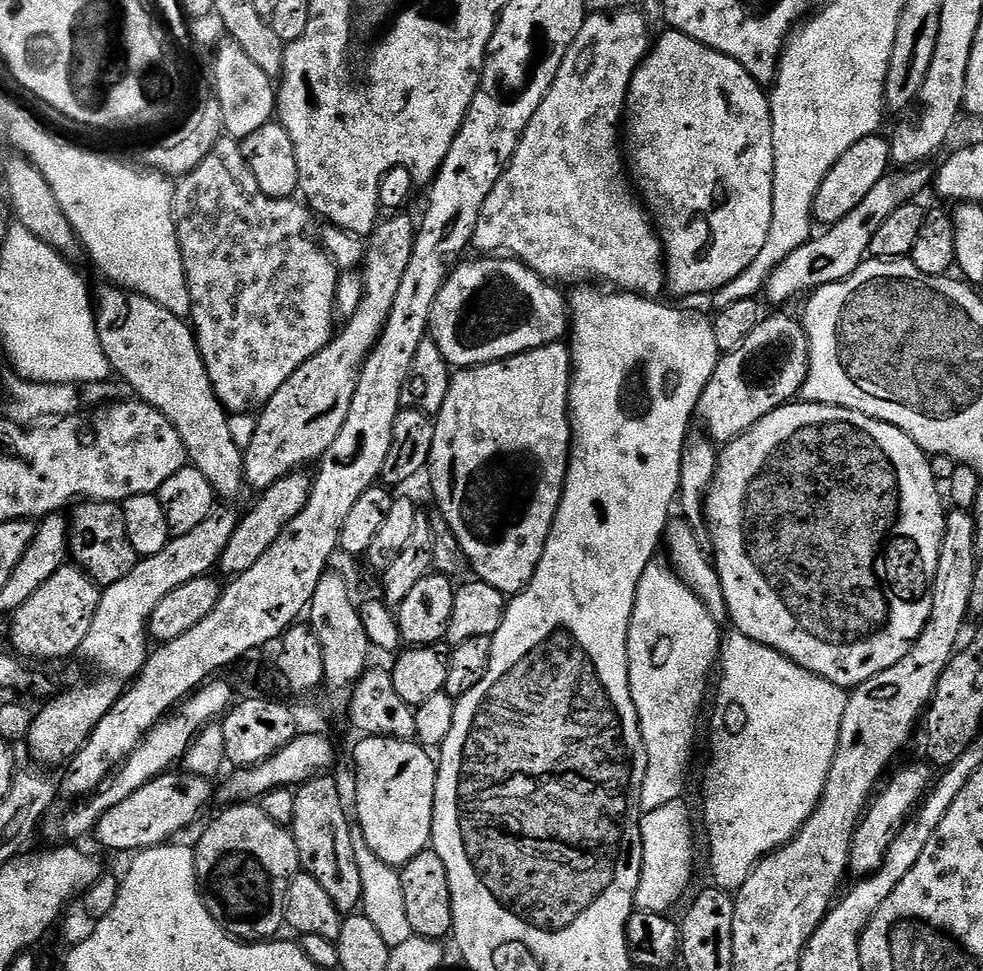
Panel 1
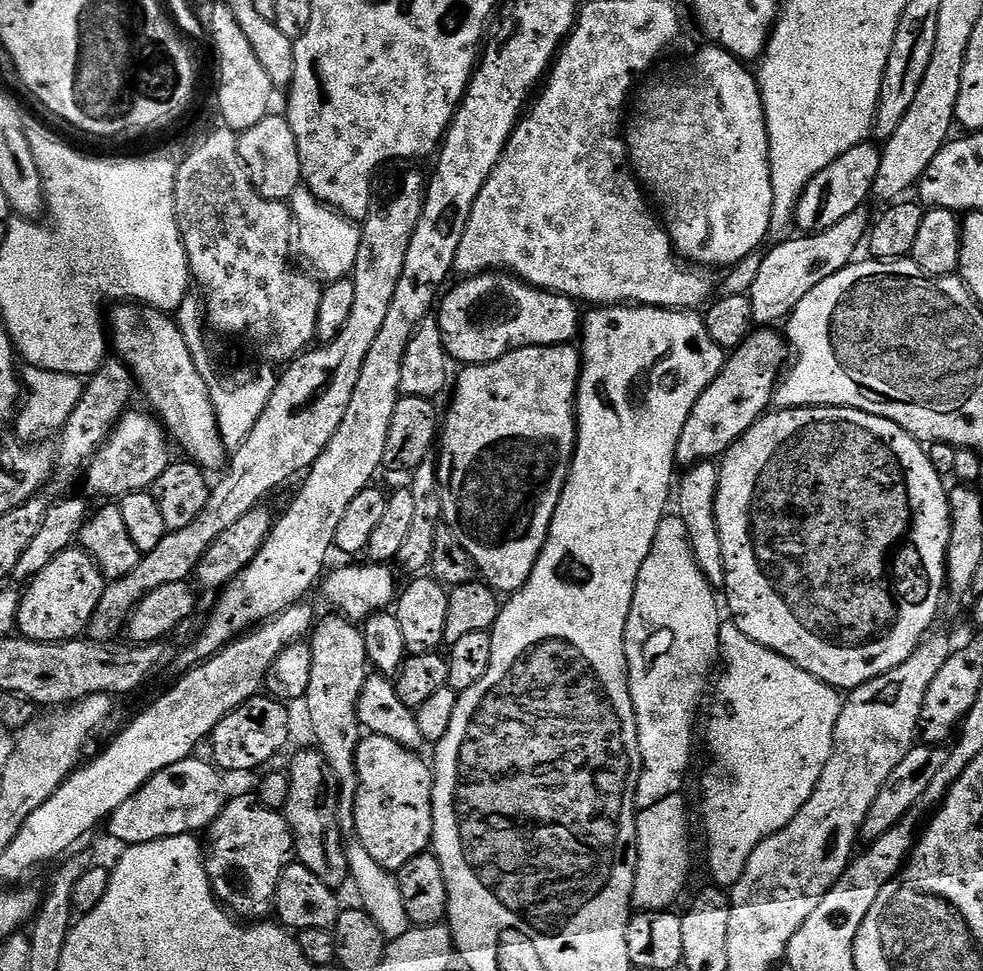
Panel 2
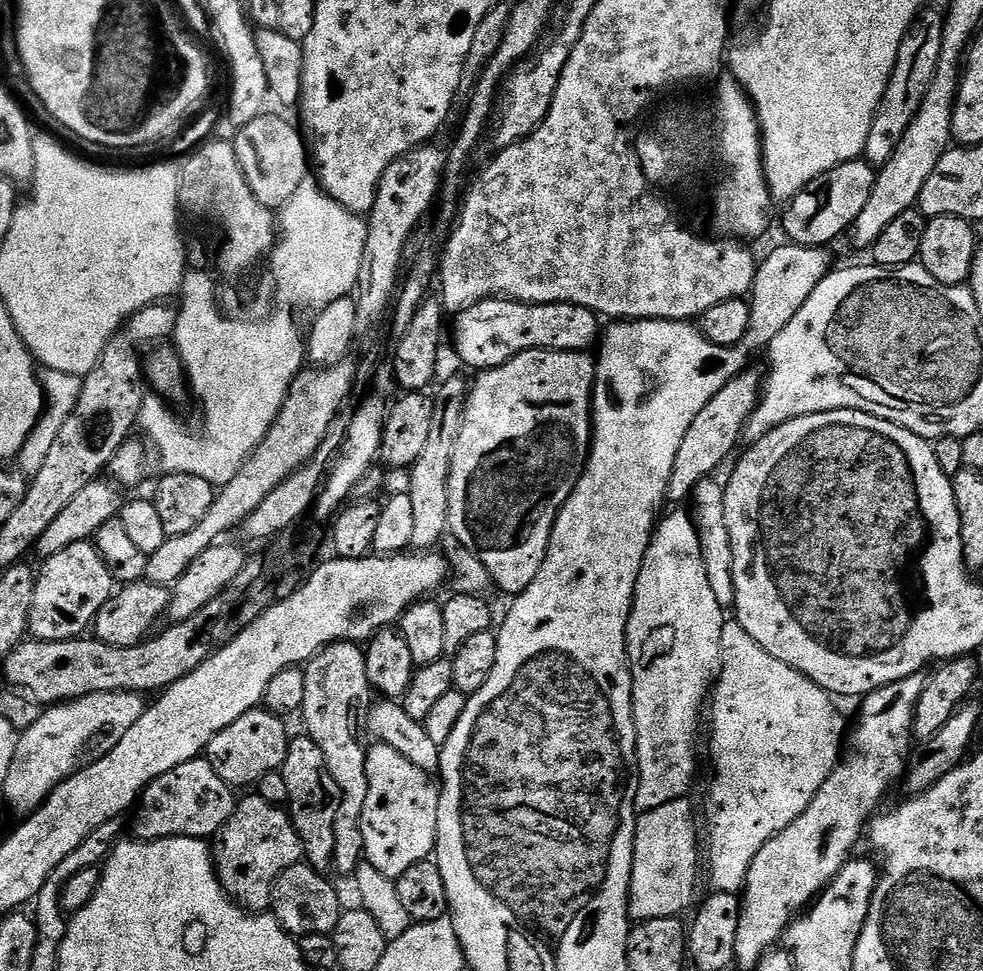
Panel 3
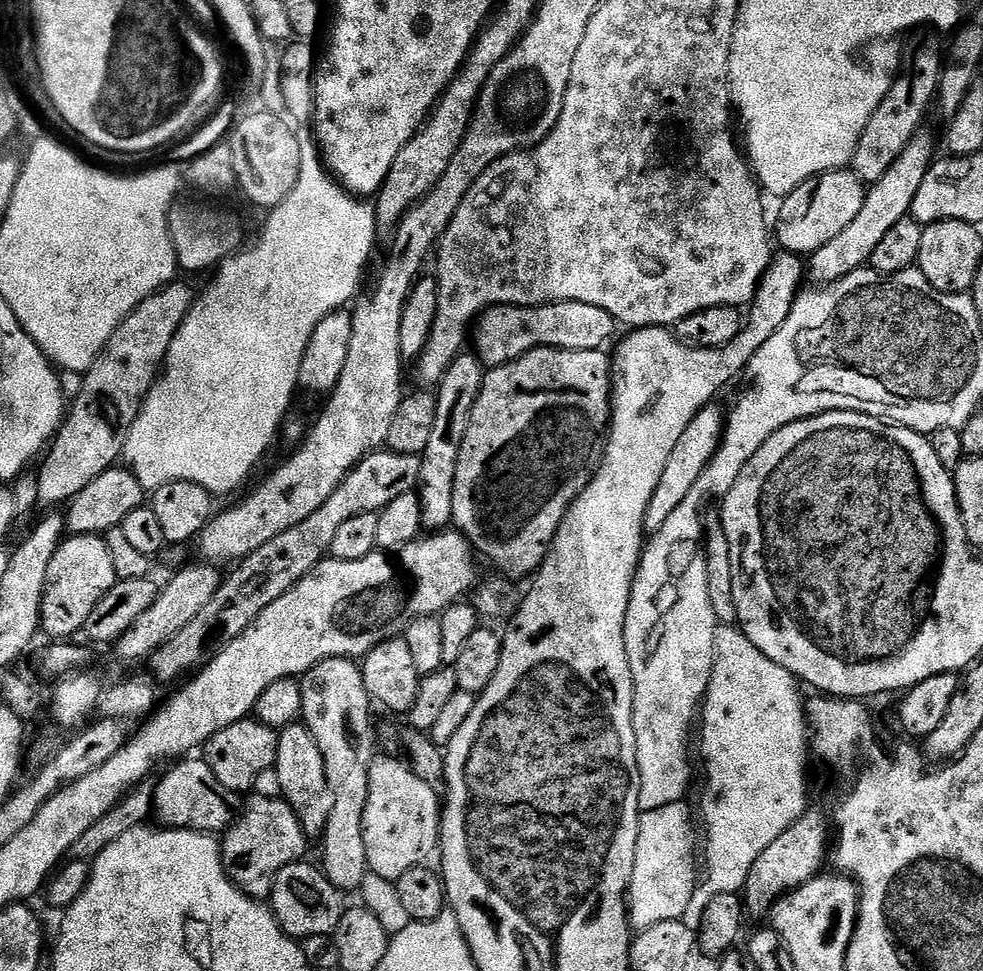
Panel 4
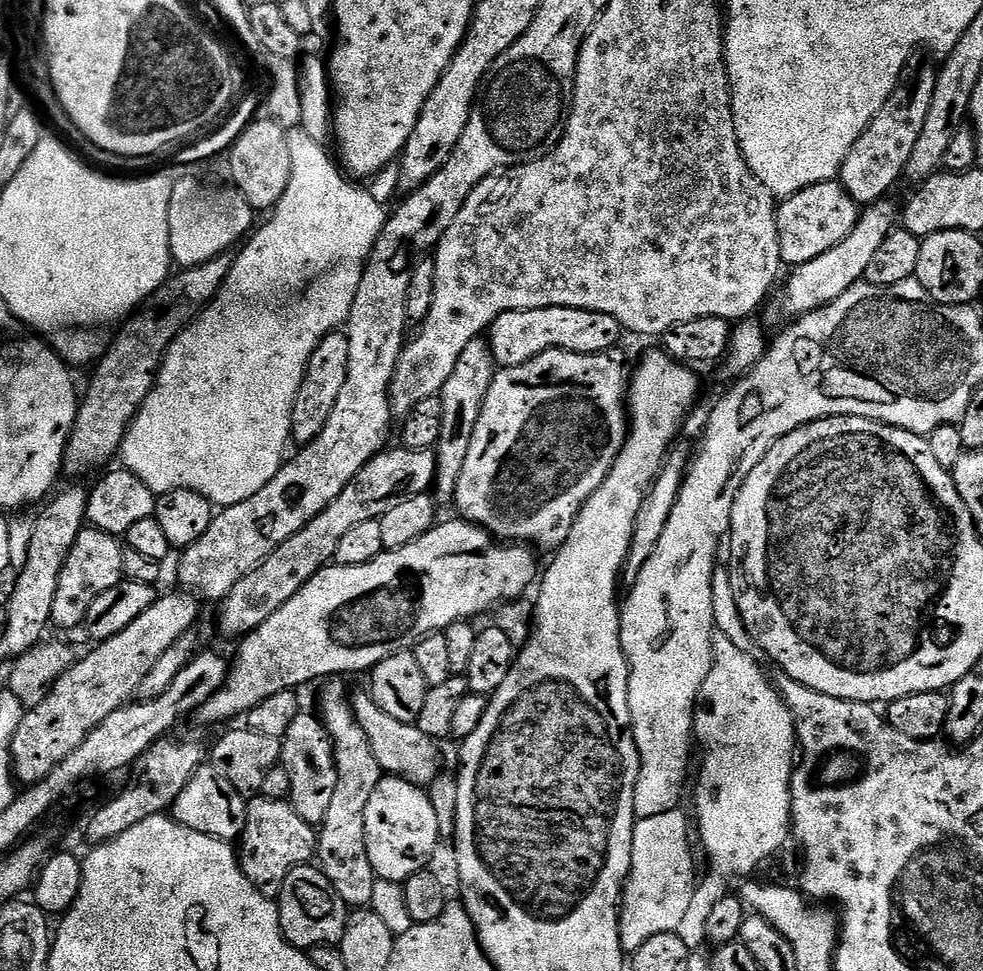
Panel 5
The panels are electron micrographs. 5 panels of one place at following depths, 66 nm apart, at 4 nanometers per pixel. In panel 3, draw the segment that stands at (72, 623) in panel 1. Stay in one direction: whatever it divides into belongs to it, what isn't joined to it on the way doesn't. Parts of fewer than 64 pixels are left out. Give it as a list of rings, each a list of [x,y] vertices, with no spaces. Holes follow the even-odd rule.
[[[83,540],[58,550],[38,568],[34,602],[30,606],[29,633],[38,640],[74,640],[96,623],[98,610],[112,597],[114,581],[95,543]]]

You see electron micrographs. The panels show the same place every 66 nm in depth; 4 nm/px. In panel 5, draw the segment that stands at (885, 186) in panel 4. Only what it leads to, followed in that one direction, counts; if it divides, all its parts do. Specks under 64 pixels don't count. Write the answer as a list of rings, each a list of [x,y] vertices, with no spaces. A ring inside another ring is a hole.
[[[885,198],[867,205],[856,219],[854,230],[850,230],[850,234],[842,238],[842,242],[834,246],[834,250],[826,250],[826,254],[818,254],[818,258],[810,258],[810,262],[797,264],[791,269],[792,277],[789,278],[788,285],[784,288],[784,297],[780,300],[788,318],[799,318],[834,302],[834,298],[846,294],[850,286],[864,280],[866,266],[874,258],[878,246],[882,246],[886,234],[890,234],[898,224],[898,208],[890,201],[891,199]]]

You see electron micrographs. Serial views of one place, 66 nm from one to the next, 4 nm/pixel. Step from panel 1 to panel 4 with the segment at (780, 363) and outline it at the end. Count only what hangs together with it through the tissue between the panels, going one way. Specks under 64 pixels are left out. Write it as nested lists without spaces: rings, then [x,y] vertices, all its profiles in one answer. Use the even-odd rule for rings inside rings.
[[[716,407],[703,408],[690,422],[690,426],[686,426],[682,438],[678,438],[678,446],[674,446],[670,459],[666,462],[666,470],[662,470],[662,478],[658,481],[658,490],[654,490],[654,498],[650,498],[650,506],[646,506],[645,533],[651,534],[662,530],[666,518],[670,518],[670,514],[674,514],[676,507],[682,506],[686,494],[690,494],[694,482],[698,482],[698,478],[720,448],[720,439],[724,436],[726,412],[725,409]]]

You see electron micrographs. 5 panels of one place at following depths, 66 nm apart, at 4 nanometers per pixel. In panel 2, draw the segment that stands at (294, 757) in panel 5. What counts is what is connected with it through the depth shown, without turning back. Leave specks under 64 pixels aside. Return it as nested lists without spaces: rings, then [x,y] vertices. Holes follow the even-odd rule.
[[[318,750],[300,752],[287,769],[290,794],[282,815],[292,829],[295,859],[334,890],[349,883],[346,836],[340,830],[340,783]]]

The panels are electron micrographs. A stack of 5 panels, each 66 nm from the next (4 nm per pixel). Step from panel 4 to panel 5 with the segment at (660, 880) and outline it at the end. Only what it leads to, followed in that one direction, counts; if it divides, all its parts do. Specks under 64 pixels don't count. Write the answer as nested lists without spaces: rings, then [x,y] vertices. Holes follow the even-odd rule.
[[[683,809],[667,811],[651,818],[637,819],[632,835],[631,870],[624,885],[624,895],[620,905],[620,941],[625,953],[636,952],[642,942],[656,934],[674,932],[682,922],[693,901],[698,877],[694,872],[694,856],[690,846],[690,832],[688,820]]]

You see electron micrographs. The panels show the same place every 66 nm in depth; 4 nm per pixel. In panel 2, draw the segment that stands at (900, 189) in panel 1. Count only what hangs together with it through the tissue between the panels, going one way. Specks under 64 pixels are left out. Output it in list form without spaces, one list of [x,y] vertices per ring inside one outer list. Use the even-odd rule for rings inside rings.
[[[867,207],[860,208],[854,214],[844,218],[842,222],[835,224],[834,227],[826,229],[825,232],[801,235],[799,237],[801,240],[790,240],[786,244],[780,245],[770,256],[765,258],[760,266],[760,273],[755,273],[754,287],[750,292],[757,325],[776,326],[780,319],[781,323],[785,318],[791,316],[798,306],[798,302],[802,302],[802,298],[806,298],[806,294],[810,294],[810,290],[814,290],[814,286],[826,282],[826,278],[838,274],[857,259],[856,251],[862,248],[870,231],[868,211]]]

